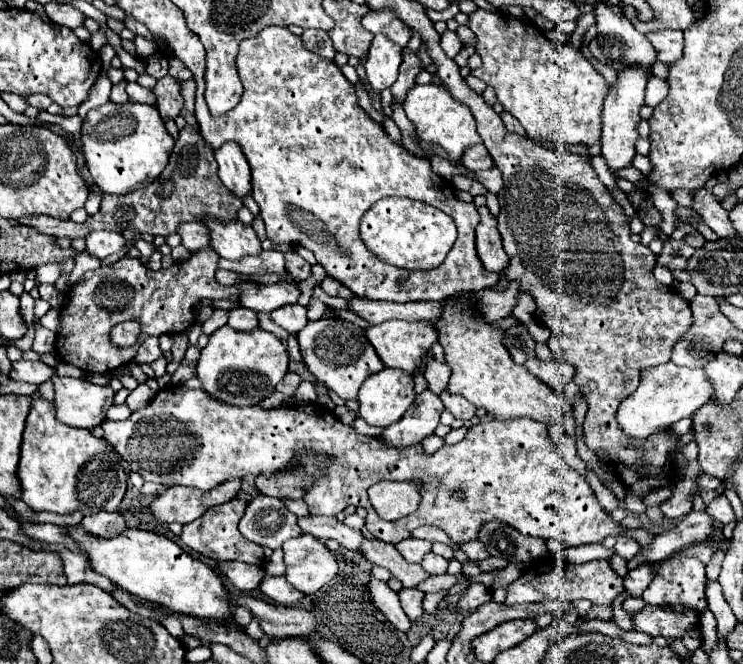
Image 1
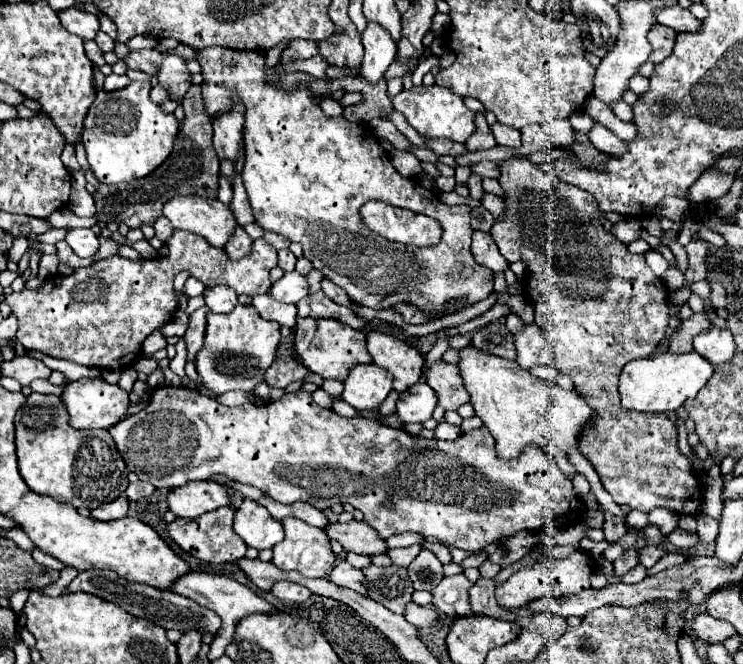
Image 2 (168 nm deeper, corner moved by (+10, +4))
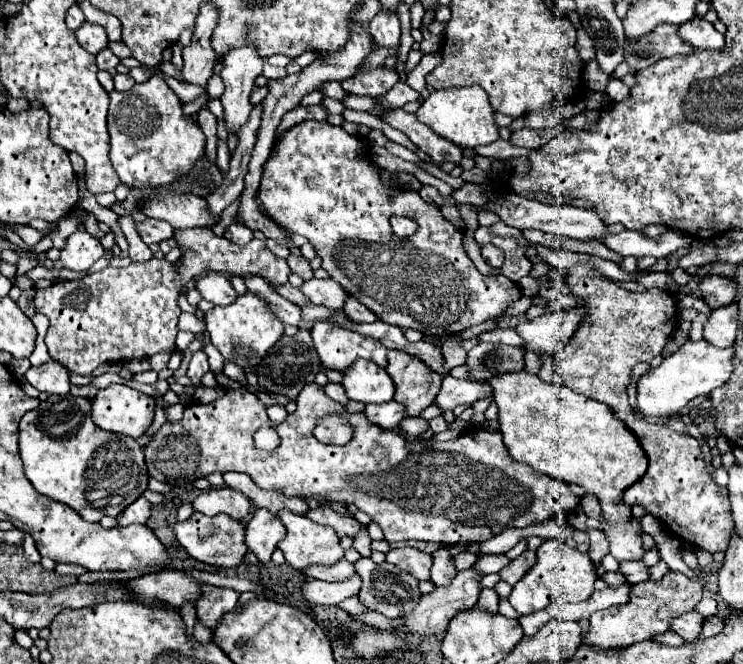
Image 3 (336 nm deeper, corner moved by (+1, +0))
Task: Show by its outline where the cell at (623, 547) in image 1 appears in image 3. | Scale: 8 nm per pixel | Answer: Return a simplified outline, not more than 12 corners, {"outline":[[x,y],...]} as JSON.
{"outline":[[527,371],[487,381],[509,455],[597,495],[647,471],[635,435],[595,399]]}

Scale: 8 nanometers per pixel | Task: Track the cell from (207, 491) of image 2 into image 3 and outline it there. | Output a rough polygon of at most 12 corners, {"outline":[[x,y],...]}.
{"outline":[[213,487],[193,499],[193,511],[249,515],[251,501],[229,487]]}

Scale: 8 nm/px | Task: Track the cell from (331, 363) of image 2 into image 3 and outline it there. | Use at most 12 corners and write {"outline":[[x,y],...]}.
{"outline":[[317,321],[311,337],[325,369],[357,359],[387,365],[377,339]]}

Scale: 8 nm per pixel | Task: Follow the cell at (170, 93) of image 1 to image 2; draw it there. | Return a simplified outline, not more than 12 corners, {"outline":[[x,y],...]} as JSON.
{"outline":[[168,55],[158,71],[158,81],[182,99],[192,87],[186,59]]}

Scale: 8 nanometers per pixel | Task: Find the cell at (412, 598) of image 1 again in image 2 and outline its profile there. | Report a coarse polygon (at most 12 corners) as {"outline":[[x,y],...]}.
{"outline":[[368,565],[368,599],[404,613],[414,591],[406,567]]}

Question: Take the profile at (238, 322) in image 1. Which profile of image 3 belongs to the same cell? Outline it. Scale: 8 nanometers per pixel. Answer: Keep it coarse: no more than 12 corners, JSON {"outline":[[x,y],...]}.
{"outline":[[207,273],[195,287],[213,305],[225,307],[237,299],[231,281]]}

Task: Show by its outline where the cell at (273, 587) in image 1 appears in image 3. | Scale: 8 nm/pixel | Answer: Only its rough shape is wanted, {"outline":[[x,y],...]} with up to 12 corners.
{"outline":[[361,577],[343,583],[305,581],[301,595],[309,603],[337,605],[357,595]]}

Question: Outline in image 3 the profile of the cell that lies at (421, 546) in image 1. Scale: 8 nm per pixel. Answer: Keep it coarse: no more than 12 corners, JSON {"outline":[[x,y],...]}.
{"outline":[[403,547],[387,553],[387,563],[411,573],[429,579],[431,555]]}

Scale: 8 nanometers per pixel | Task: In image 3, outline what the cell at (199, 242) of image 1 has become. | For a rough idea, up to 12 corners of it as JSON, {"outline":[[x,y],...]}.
{"outline":[[149,219],[137,231],[147,245],[173,237],[167,221]]}

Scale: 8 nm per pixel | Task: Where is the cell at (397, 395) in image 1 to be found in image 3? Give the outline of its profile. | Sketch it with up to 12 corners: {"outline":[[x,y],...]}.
{"outline":[[357,359],[343,379],[347,397],[387,403],[395,383],[373,361]]}

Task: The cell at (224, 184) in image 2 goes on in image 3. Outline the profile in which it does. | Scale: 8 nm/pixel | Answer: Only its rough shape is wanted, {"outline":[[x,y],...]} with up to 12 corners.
{"outline":[[217,143],[217,165],[227,175],[231,161],[229,147]]}

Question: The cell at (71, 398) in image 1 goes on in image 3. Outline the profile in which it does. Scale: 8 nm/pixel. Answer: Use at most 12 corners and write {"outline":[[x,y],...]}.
{"outline":[[127,385],[99,389],[99,429],[139,437],[155,401]]}

